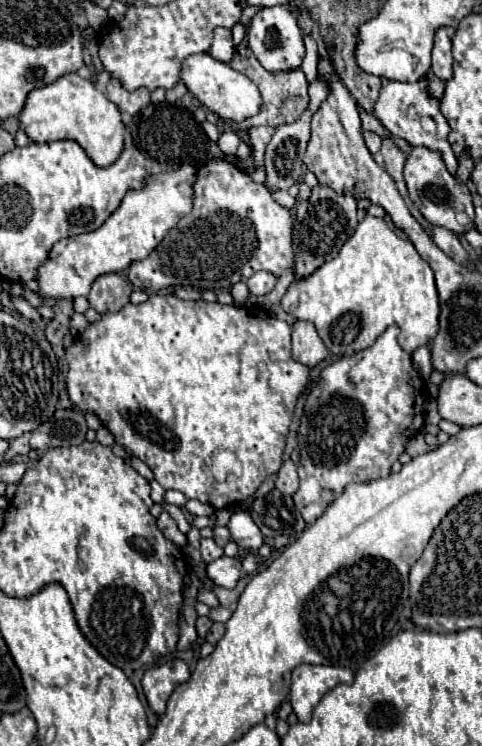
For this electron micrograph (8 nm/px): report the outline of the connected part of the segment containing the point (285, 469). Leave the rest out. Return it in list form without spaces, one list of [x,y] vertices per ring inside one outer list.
[[[286,460],[280,466],[278,478],[276,478],[276,488],[288,496],[298,490],[298,472],[296,472],[296,464],[292,460]]]

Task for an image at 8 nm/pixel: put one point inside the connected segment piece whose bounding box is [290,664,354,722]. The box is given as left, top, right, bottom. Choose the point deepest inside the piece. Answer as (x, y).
(309, 683)

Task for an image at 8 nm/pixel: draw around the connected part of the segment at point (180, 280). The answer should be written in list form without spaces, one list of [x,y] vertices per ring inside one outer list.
[[[212,160],[198,170],[194,184],[194,208],[190,214],[182,216],[178,226],[168,232],[168,236],[152,250],[152,254],[140,262],[132,262],[128,278],[140,288],[154,292],[182,286],[198,290],[230,290],[236,282],[242,280],[242,266],[254,254],[254,272],[266,270],[274,276],[280,276],[284,270],[292,268],[292,214],[290,210],[276,204],[262,184],[254,184],[248,174],[238,170],[226,160]]]

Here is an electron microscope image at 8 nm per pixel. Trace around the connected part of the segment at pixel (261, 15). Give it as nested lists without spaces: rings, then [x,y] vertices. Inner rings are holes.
[[[272,6],[262,8],[248,26],[248,48],[254,52],[258,62],[268,72],[290,72],[300,68],[304,60],[304,42],[302,32],[298,28],[298,22],[294,14],[286,6]]]

